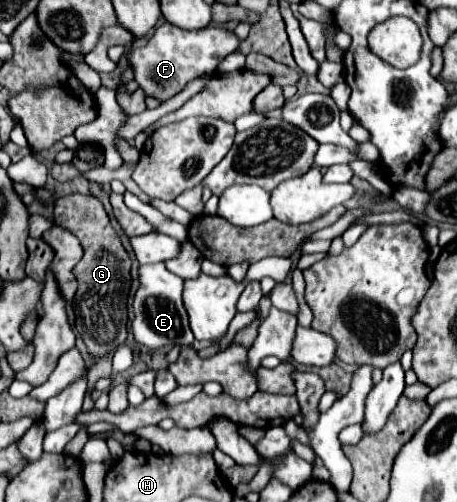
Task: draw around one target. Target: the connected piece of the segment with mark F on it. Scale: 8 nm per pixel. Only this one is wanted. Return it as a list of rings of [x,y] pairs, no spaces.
[[[165,22],[155,30],[155,34],[143,48],[137,48],[131,54],[135,80],[147,96],[155,96],[159,102],[165,102],[171,96],[179,94],[187,86],[187,82],[205,72],[213,72],[227,54],[239,48],[239,44],[241,40],[235,36],[235,32],[227,30],[225,26],[207,26],[191,32],[179,30],[177,26]]]

